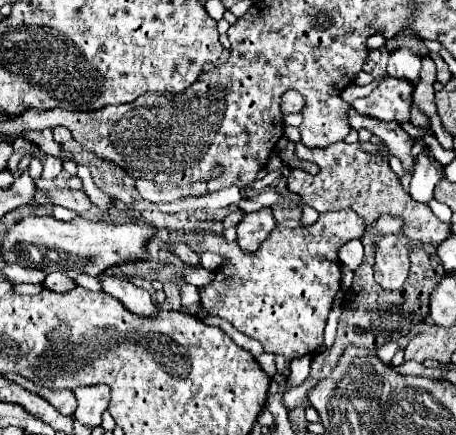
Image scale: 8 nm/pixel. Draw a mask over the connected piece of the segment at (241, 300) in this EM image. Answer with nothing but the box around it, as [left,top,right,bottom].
[199,209,365,359]

